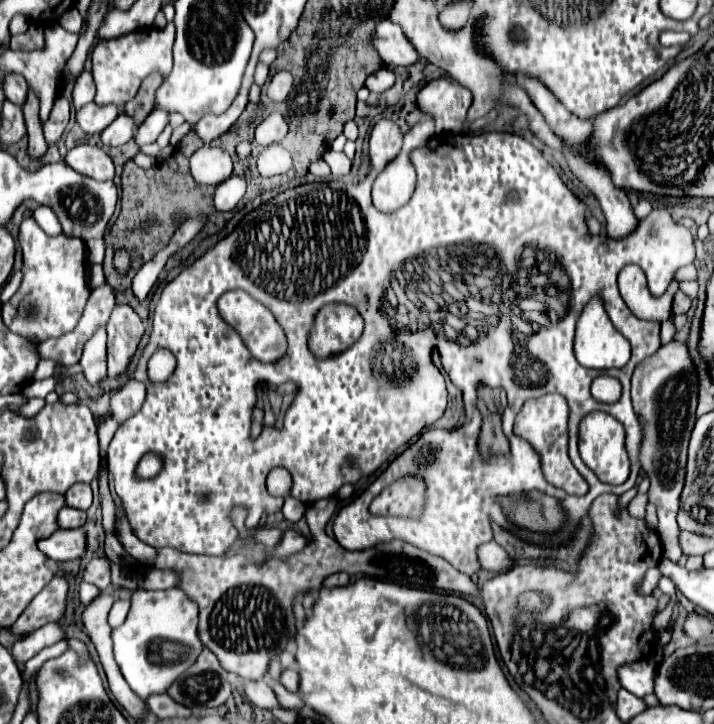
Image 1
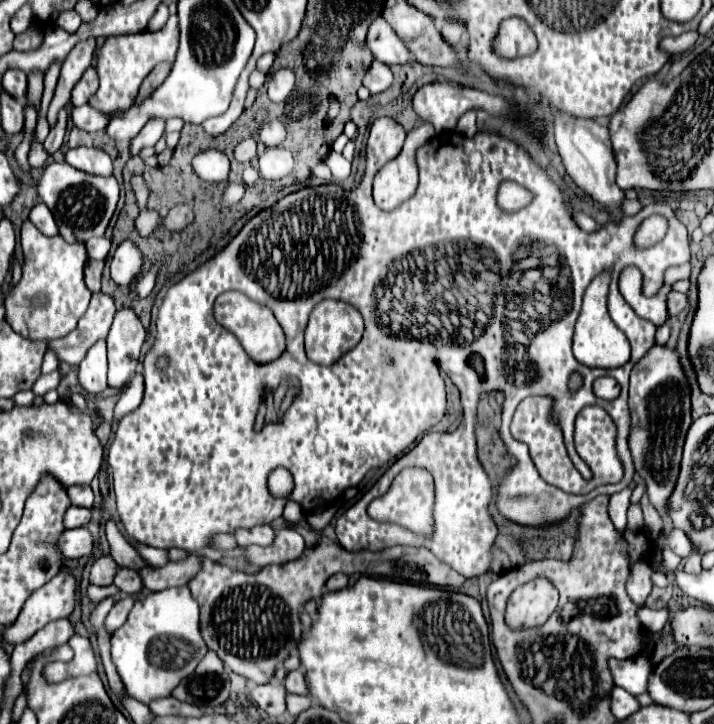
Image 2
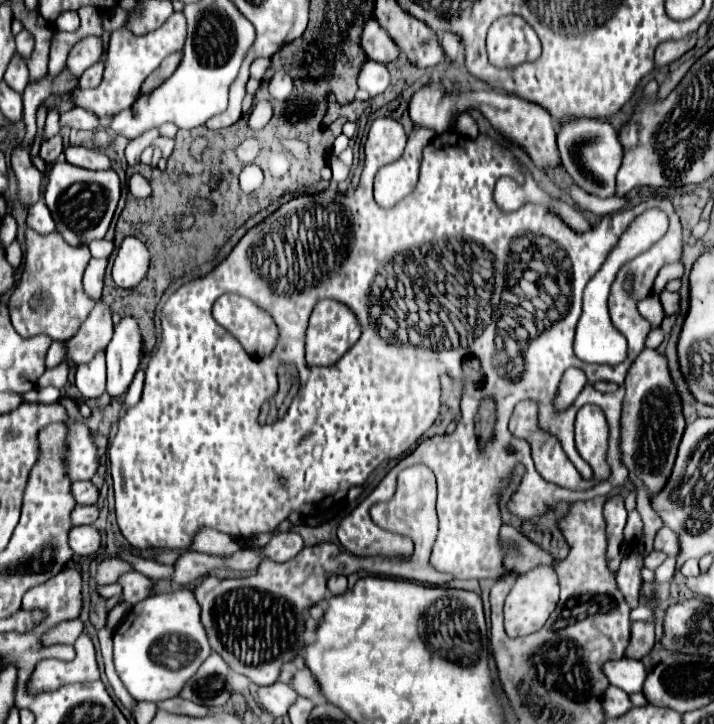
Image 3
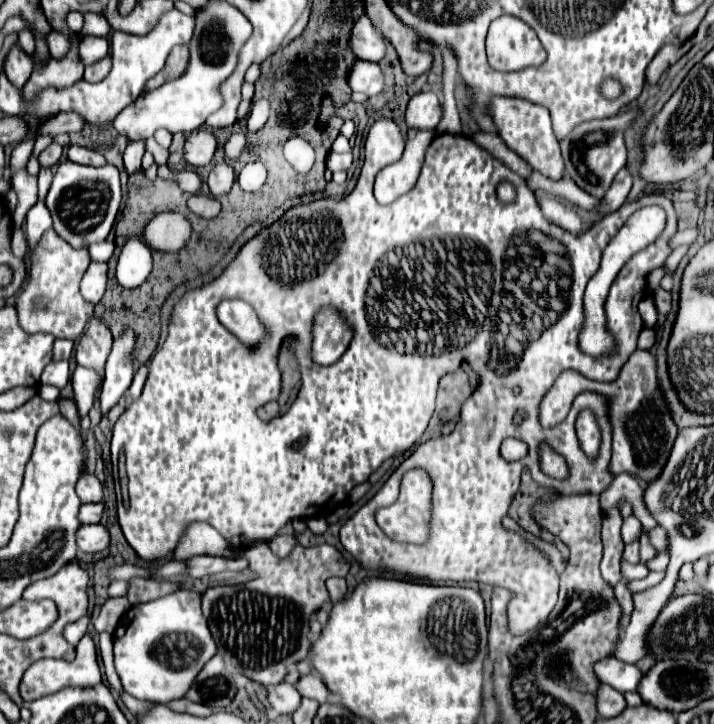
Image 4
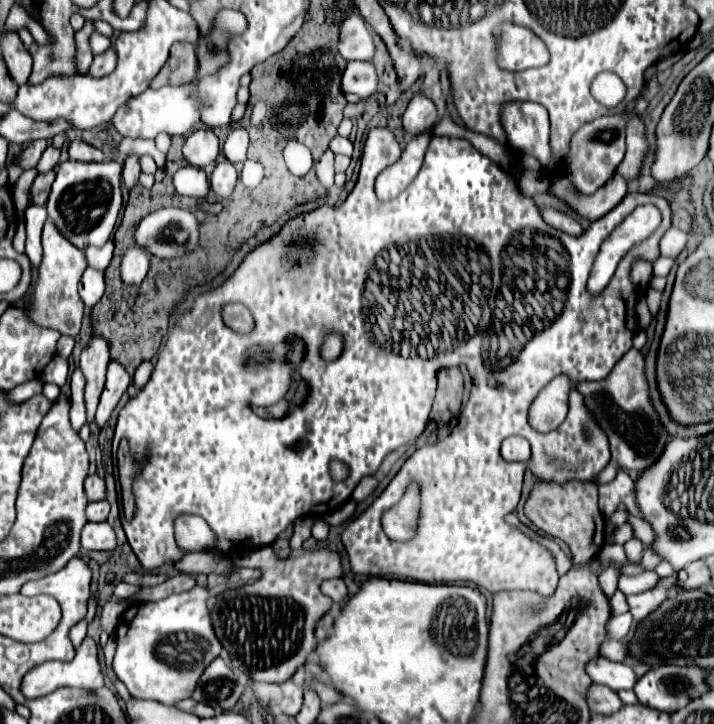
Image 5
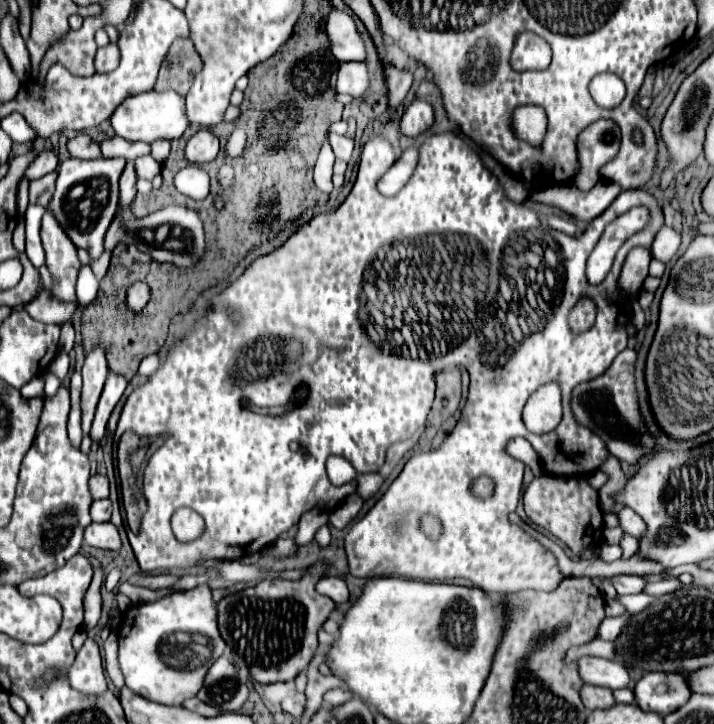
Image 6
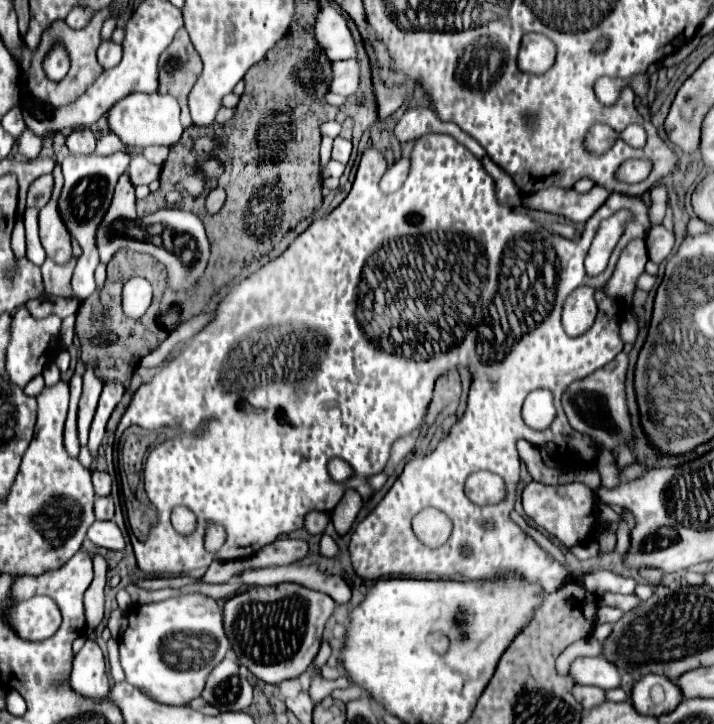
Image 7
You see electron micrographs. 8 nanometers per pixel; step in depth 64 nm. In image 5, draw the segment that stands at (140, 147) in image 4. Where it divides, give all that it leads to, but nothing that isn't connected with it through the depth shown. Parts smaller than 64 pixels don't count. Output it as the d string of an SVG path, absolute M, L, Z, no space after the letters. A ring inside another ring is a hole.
M128 156L124 160L124 172L122 172L122 182L124 182L124 186L126 186L128 192L138 184L138 176L140 176L138 156Z

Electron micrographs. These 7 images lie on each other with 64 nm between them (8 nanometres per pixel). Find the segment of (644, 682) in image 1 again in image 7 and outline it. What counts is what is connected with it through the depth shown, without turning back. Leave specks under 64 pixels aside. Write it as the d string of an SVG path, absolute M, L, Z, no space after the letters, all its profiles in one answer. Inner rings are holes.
M596 656L596 658L576 658L570 664L570 676L576 684L598 686L598 688L618 688L620 674L614 664Z

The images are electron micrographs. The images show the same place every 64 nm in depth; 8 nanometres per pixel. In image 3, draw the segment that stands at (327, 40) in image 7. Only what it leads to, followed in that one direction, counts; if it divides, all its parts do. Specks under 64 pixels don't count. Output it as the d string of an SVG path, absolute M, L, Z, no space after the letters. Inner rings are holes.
M368 18L366 24L364 24L364 28L362 28L360 48L364 50L366 58L382 62L382 64L396 60L396 56L400 54L400 50L390 40L390 36L386 34L386 30L382 30L380 24L374 18Z

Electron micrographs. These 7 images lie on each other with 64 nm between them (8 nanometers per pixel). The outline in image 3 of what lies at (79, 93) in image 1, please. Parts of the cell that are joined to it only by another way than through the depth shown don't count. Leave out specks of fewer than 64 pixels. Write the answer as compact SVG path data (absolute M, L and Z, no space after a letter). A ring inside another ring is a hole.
M104 60L96 62L94 66L90 66L82 76L80 76L80 88L96 88L102 80L102 74L104 74Z

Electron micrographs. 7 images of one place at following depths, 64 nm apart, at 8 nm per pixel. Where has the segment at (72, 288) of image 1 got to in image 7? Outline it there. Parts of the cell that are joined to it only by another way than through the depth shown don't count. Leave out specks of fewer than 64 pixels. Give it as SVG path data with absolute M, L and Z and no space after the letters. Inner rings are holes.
M60 164L56 166L56 170L52 170L52 174L54 174L52 198L40 210L38 226L40 226L40 240L48 258L52 258L58 264L64 264L72 258L72 246L70 246L70 232L64 228L64 222L60 220L60 212L58 212L58 196L62 188Z

